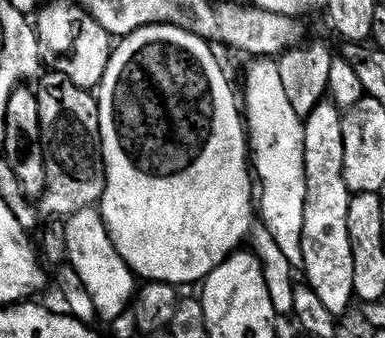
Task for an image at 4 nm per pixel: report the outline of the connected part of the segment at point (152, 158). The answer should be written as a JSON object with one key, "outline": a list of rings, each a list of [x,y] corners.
{"outline":[[[150,24],[133,34],[122,37],[114,45],[109,66],[105,70],[105,78],[97,89],[99,101],[99,140],[103,144],[103,168],[107,172],[107,181],[103,190],[103,199],[99,201],[97,209],[103,217],[104,226],[108,230],[108,236],[116,247],[117,254],[135,273],[136,277],[144,281],[165,282],[176,286],[183,284],[195,284],[207,279],[207,276],[225,258],[229,258],[235,252],[244,247],[243,244],[251,236],[250,247],[255,257],[263,264],[265,274],[265,286],[269,286],[269,298],[273,298],[273,306],[280,317],[290,317],[294,310],[295,289],[297,280],[291,277],[293,267],[289,260],[281,254],[277,243],[273,242],[273,236],[265,227],[257,226],[257,196],[253,191],[253,168],[249,163],[248,131],[245,127],[245,116],[241,111],[241,100],[231,89],[219,60],[215,57],[216,49],[208,41],[201,39],[197,34],[189,30],[181,30],[172,24]]]}

